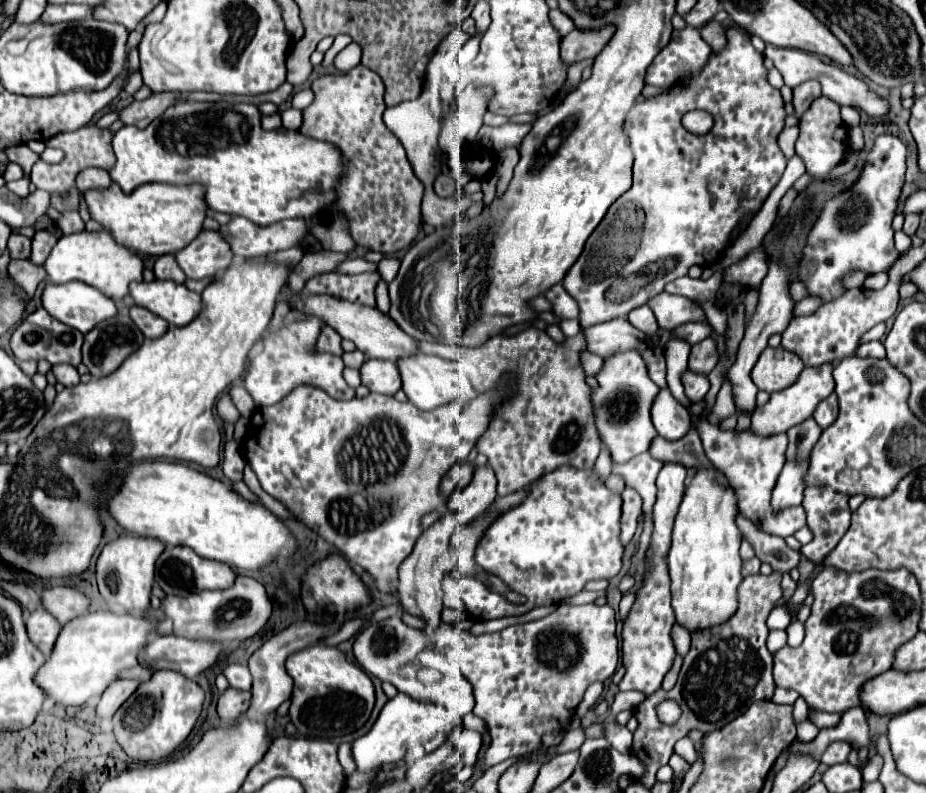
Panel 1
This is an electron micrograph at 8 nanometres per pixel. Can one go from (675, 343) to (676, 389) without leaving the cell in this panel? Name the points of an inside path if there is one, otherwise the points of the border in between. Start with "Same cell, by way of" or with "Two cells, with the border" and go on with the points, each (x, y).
Same cell, by way of (676, 366)

